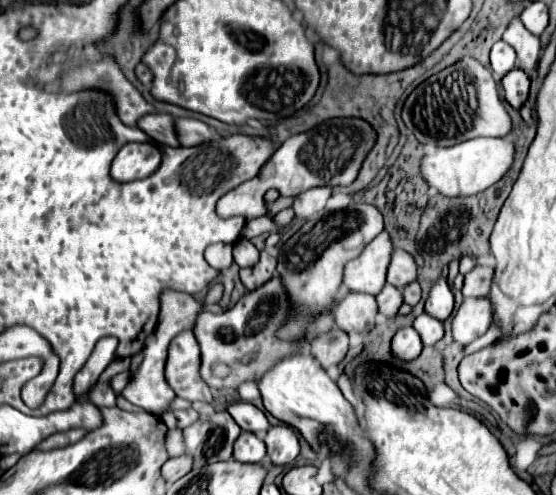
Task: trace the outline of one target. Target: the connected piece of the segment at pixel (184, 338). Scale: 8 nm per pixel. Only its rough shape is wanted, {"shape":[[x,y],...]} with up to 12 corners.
{"shape":[[193,331],[169,343],[167,383],[177,397],[213,401],[199,375]]}

